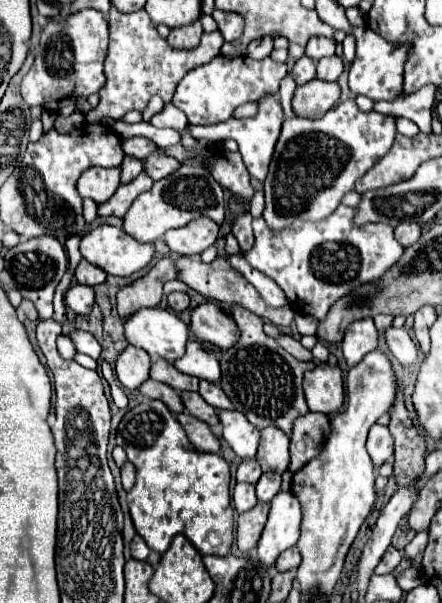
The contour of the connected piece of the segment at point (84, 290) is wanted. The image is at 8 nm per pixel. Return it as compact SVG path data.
M73 285L67 295L65 295L65 303L69 309L73 309L77 315L85 315L91 311L93 303L95 303L95 293L91 287L83 287L83 285Z

